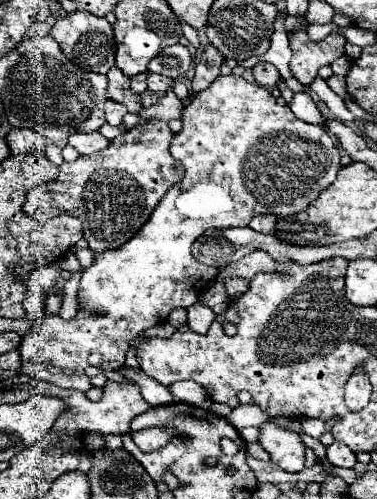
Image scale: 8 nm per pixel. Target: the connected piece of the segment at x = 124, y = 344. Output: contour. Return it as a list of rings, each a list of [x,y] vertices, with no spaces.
[[[229,74],[229,76],[219,76],[215,78],[215,82],[207,88],[207,90],[201,90],[185,108],[183,108],[183,114],[181,114],[181,120],[183,120],[183,130],[179,134],[173,136],[171,140],[171,146],[169,146],[169,152],[175,160],[179,160],[183,166],[185,166],[185,176],[181,180],[181,184],[175,184],[167,194],[165,198],[155,206],[151,218],[147,220],[147,224],[139,230],[139,234],[135,234],[135,238],[131,238],[131,242],[127,242],[125,246],[121,246],[119,250],[107,250],[107,252],[101,252],[101,254],[95,254],[95,262],[83,270],[81,274],[81,284],[79,284],[79,306],[81,310],[77,312],[77,316],[73,320],[63,320],[61,316],[47,316],[47,314],[41,314],[41,324],[35,324],[35,328],[29,332],[29,336],[25,336],[21,340],[21,346],[19,346],[19,354],[23,360],[33,360],[37,364],[51,364],[51,366],[57,366],[57,368],[69,368],[69,370],[85,370],[89,366],[97,366],[97,368],[103,368],[103,370],[119,370],[123,364],[125,364],[125,352],[129,350],[131,342],[135,340],[135,336],[143,334],[145,330],[149,330],[151,326],[155,324],[161,324],[167,320],[167,316],[171,314],[171,310],[175,308],[189,308],[193,306],[201,292],[215,280],[215,274],[217,274],[217,268],[211,268],[211,266],[205,266],[205,264],[199,264],[193,254],[191,254],[191,246],[193,242],[209,228],[243,228],[243,226],[249,226],[249,220],[257,214],[275,214],[279,218],[287,218],[287,216],[293,216],[293,214],[299,214],[299,210],[305,210],[315,198],[319,198],[319,194],[323,190],[327,190],[327,186],[331,186],[335,182],[335,176],[337,172],[341,170],[341,152],[337,146],[333,146],[333,140],[329,136],[329,132],[319,126],[319,124],[307,124],[303,120],[299,120],[291,108],[287,106],[281,106],[275,102],[275,96],[265,90],[263,86],[259,84],[253,84],[253,82],[247,82],[245,78],[241,76],[235,76],[235,74]]]

